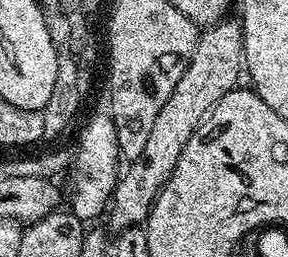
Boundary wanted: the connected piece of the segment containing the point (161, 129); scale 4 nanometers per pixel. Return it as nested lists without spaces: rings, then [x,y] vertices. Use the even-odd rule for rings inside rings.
[[[227,18],[203,27],[196,42],[196,50],[192,50],[192,58],[180,82],[176,82],[172,94],[168,94],[168,102],[164,102],[160,115],[156,117],[144,151],[140,153],[140,158],[129,161],[127,168],[130,169],[127,172],[125,169],[118,177],[108,205],[111,229],[145,225],[160,190],[168,178],[172,178],[172,170],[176,170],[176,162],[180,162],[180,154],[184,154],[184,146],[188,146],[192,134],[196,134],[220,98],[239,87],[241,80],[238,79],[243,79],[243,76],[241,23],[237,19]]]

